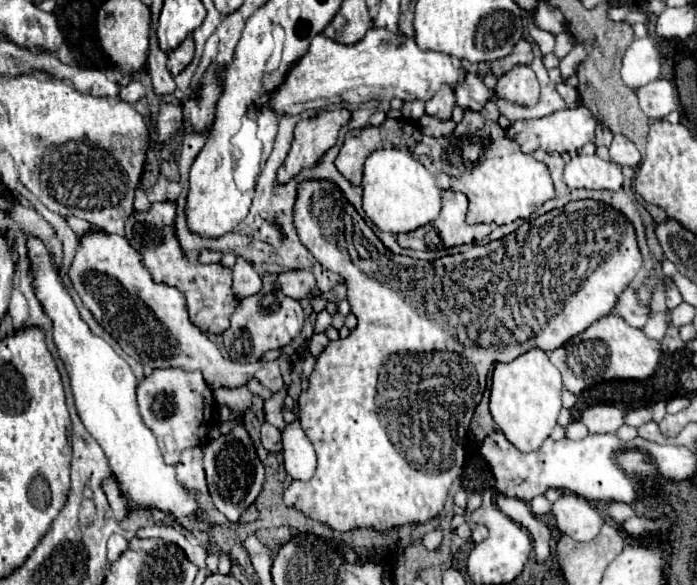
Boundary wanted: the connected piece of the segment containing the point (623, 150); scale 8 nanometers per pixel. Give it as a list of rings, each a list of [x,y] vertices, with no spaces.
[[[617,134],[613,138],[613,144],[609,146],[609,154],[611,154],[611,160],[615,164],[619,164],[619,166],[635,168],[639,164],[639,160],[641,160],[641,154],[635,148],[635,144],[629,138],[625,138],[623,134]]]

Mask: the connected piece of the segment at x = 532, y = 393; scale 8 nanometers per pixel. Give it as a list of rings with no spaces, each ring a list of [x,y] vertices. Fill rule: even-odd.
[[[535,348],[509,364],[495,364],[489,408],[493,420],[517,450],[537,450],[549,438],[561,410],[561,374],[549,362],[547,352]]]

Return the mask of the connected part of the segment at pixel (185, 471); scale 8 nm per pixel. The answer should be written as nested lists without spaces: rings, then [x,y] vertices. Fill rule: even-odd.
[[[205,444],[187,448],[177,462],[177,480],[181,480],[181,484],[185,484],[185,488],[193,492],[207,490],[205,474],[203,474],[203,448],[201,446]]]

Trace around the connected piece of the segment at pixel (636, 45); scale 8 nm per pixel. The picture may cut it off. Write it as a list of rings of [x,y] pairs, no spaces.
[[[651,36],[635,38],[623,56],[621,66],[623,84],[631,90],[637,90],[657,80],[659,72],[661,72],[661,56],[657,50],[657,42]]]

